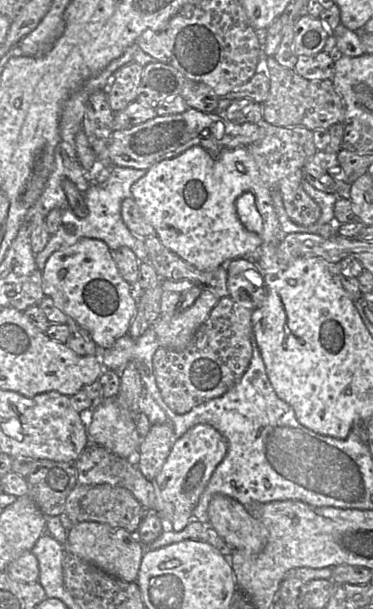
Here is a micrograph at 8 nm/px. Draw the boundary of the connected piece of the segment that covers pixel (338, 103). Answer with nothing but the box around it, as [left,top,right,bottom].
[262,55,347,131]

